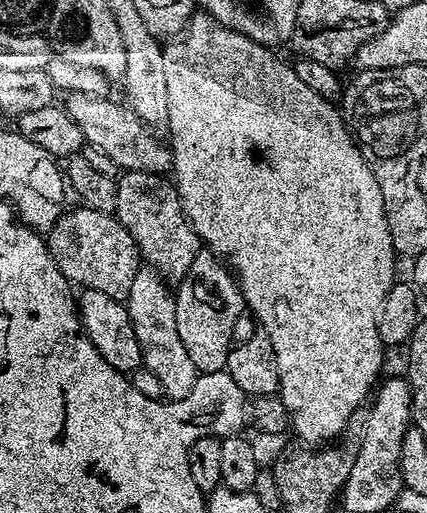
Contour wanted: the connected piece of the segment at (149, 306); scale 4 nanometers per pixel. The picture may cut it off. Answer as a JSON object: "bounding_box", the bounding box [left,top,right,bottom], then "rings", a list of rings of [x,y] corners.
{"bounding_box":[125,267,197,401],"rings":[[[140,267],[137,278],[133,278],[133,286],[129,286],[125,303],[129,310],[129,322],[133,322],[133,331],[143,348],[142,367],[148,368],[160,379],[163,396],[168,401],[185,398],[185,394],[193,390],[197,373],[181,342],[181,334],[177,334],[175,298],[167,281],[155,269]]]}

